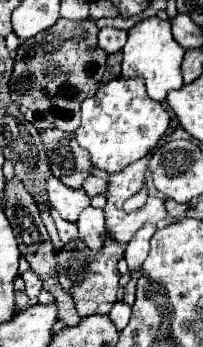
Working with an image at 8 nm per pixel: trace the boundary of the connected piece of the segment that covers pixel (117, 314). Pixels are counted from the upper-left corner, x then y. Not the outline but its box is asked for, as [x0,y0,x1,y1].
[108,301,130,331]

